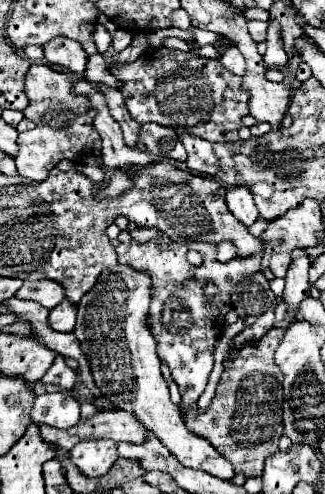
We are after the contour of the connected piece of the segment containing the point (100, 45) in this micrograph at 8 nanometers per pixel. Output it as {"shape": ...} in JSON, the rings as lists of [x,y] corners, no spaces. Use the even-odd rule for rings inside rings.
{"shape":[[[96,25],[93,33],[94,43],[96,43],[96,49],[98,53],[106,53],[110,43],[112,43],[112,35],[104,29],[104,25]]]}

